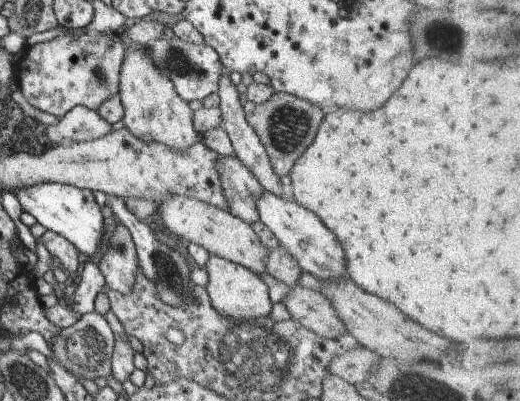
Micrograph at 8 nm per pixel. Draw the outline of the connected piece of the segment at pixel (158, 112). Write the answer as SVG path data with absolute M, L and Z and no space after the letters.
M131 44L125 49L118 74L118 96L123 110L123 128L143 142L157 141L159 144L177 152L185 152L199 140L193 130L192 111L174 92L173 86L157 68L145 47Z

